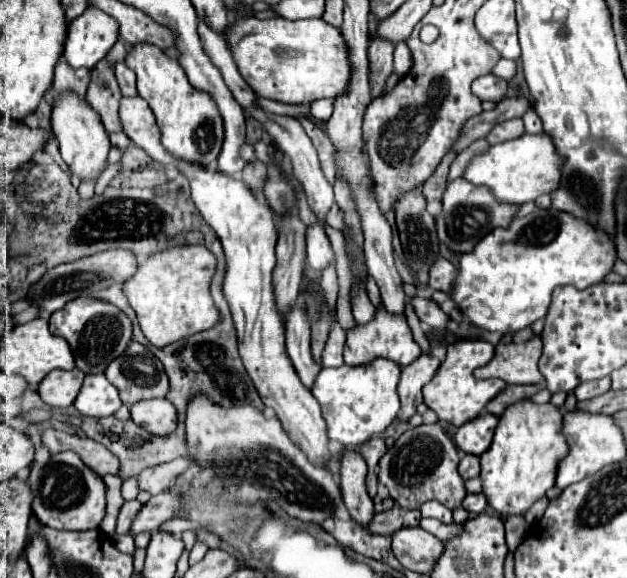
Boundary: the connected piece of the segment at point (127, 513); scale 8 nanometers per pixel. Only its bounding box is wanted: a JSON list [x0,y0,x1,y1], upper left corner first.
[117,500,141,534]

